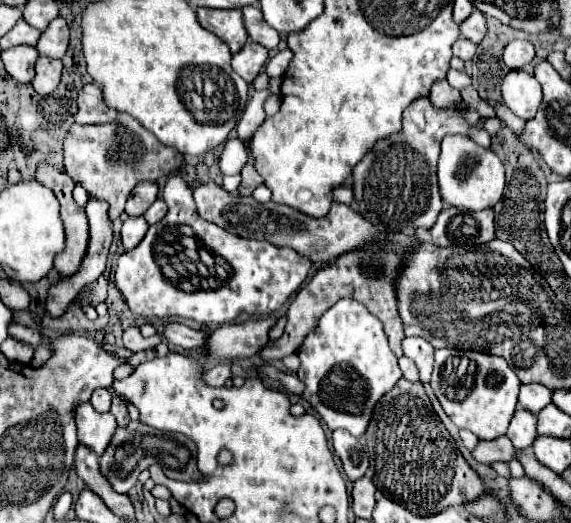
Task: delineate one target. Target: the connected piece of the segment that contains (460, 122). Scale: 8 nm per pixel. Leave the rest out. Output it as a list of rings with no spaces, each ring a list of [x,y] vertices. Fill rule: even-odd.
[[[417,98],[417,102],[411,102],[409,108],[405,108],[403,114],[403,128],[399,134],[389,134],[389,138],[381,138],[377,140],[377,144],[373,146],[373,150],[369,150],[369,154],[365,154],[365,158],[353,168],[353,194],[355,194],[355,202],[359,204],[361,216],[365,220],[369,220],[375,226],[383,226],[389,230],[417,230],[417,228],[425,228],[429,230],[435,220],[437,214],[443,208],[441,202],[441,194],[437,190],[437,158],[439,158],[439,142],[443,136],[447,134],[471,134],[471,124],[457,112],[457,110],[441,110],[437,106],[431,104],[431,98]],[[415,112],[425,114],[425,124],[415,122],[417,118],[413,116]]]

